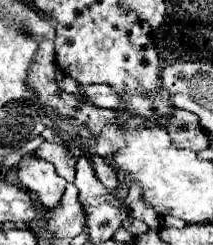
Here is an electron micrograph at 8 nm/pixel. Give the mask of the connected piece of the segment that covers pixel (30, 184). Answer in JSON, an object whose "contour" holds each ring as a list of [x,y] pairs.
{"contour":[[[25,154],[17,164],[17,178],[23,188],[37,196],[45,208],[59,204],[65,192],[65,180],[55,172],[51,162],[37,158],[35,154]]]}

